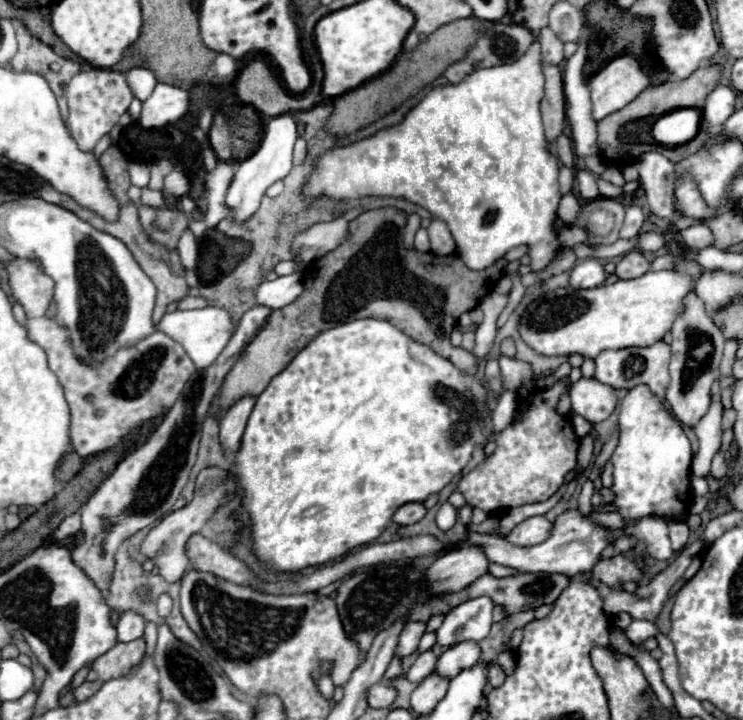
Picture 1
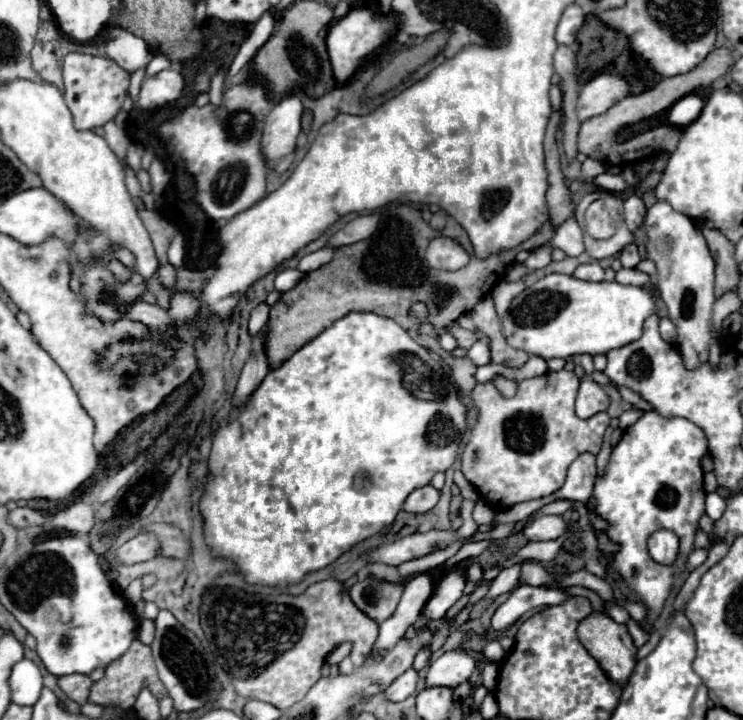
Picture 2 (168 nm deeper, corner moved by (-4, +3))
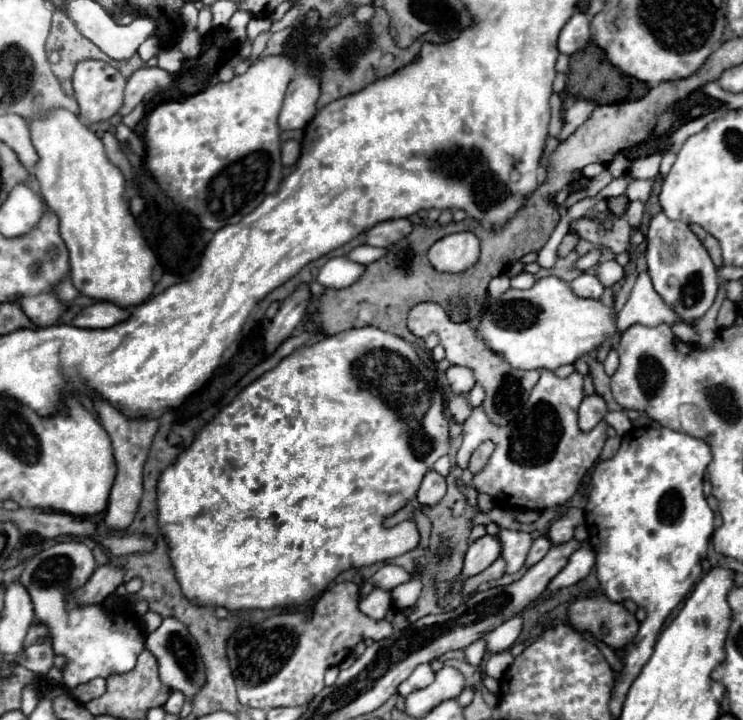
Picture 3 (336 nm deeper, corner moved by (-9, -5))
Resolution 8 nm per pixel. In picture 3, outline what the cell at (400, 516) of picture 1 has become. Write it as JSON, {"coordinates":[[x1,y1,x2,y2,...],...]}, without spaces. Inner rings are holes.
{"coordinates":[[429,471,429,473,425,475,421,487,419,487,417,501,419,501,421,505,427,505,427,507,437,505,437,503,445,497,445,491,447,491,447,487,445,487,445,477,441,477,441,475,435,473,435,471]]}

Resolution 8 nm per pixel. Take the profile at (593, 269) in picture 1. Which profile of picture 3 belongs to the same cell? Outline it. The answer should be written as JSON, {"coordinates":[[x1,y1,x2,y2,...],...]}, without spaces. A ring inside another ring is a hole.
{"coordinates":[[581,273,575,281,571,281,569,283,571,285,571,289,579,295,579,297,591,297,591,299,599,299,601,295,603,295,603,285,601,285,601,281,595,277,595,275,591,275,591,273]]}

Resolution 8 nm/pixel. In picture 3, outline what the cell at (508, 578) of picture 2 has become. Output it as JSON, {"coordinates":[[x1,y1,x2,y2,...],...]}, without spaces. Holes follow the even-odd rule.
{"coordinates":[[541,535,539,539,535,539,533,545,531,545,531,549,529,549,529,555,525,559,525,567,533,567,535,563,539,563,547,555,549,549,551,549,551,543,549,543,549,539,545,535]]}

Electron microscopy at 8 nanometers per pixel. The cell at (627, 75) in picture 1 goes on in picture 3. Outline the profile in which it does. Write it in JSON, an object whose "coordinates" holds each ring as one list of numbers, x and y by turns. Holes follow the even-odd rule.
{"coordinates":[[575,101,571,107,565,109,563,115,563,131,561,131,561,141,565,141,571,133,575,133,575,129,579,125,583,125,583,121,587,121,587,117,591,117,591,113,597,109,599,105,595,105,595,101]]}

